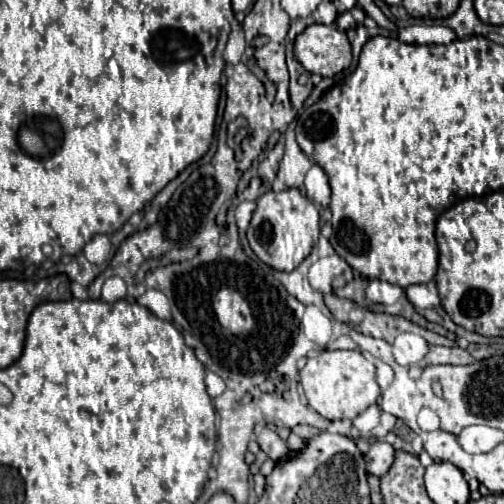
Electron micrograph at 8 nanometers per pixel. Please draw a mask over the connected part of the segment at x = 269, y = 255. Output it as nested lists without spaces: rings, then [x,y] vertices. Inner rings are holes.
[[[285,189],[281,193],[267,191],[257,199],[257,209],[247,229],[247,241],[265,265],[277,271],[293,271],[311,253],[317,239],[319,211],[299,189]]]

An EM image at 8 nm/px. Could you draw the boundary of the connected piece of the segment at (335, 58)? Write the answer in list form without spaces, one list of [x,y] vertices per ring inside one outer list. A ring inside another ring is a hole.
[[[311,25],[295,39],[295,59],[321,77],[333,77],[351,65],[351,43],[333,25]]]

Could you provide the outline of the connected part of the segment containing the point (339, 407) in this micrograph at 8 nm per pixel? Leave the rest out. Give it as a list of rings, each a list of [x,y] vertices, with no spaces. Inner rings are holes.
[[[353,349],[353,351],[321,351],[315,357],[309,357],[307,365],[301,369],[299,383],[303,385],[309,407],[315,409],[321,417],[325,417],[329,421],[353,419],[359,413],[363,413],[369,405],[373,405],[379,397],[379,385],[377,385],[377,379],[375,379],[375,363],[371,359],[367,359],[357,349]]]

